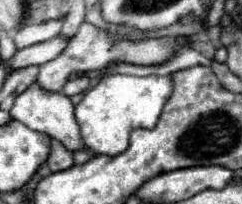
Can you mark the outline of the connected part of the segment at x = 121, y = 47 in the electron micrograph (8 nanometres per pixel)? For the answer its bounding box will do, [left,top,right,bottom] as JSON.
[37,21,175,93]

